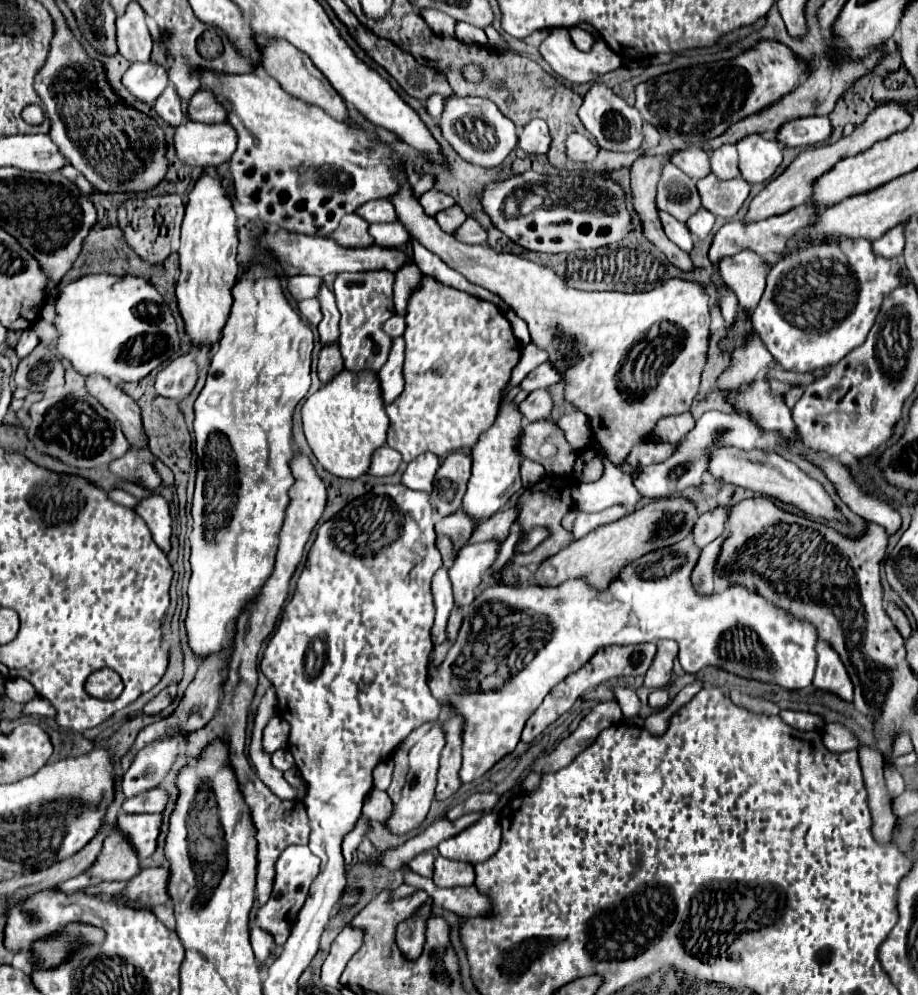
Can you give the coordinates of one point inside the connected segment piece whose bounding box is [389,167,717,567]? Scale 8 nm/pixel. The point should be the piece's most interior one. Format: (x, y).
(660, 337)

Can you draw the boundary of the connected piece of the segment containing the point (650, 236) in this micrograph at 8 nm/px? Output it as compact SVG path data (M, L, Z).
M665 153L665 155L657 155L657 157L639 157L633 165L631 165L631 205L633 205L633 211L637 213L639 221L641 221L641 229L643 229L643 235L647 241L651 241L659 251L665 253L665 257L675 265L679 267L681 271L689 271L693 267L689 255L685 251L681 251L677 245L673 245L667 235L663 233L663 227L659 225L659 217L657 217L657 207L655 207L655 181L659 181L659 169L661 169L661 163L669 159L671 153Z

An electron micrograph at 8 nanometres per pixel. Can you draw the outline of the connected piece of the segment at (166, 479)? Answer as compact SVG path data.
M153 455L151 463L153 463L153 467L157 469L157 473L161 477L161 485L163 487L173 487L173 473L171 473L171 469L167 465L163 465L163 461L159 461L159 457L155 457L155 455Z

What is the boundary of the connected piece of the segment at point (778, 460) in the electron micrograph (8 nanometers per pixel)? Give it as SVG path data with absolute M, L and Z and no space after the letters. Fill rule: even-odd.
M723 449L723 453L715 453L711 459L711 469L707 469L709 475L721 479L723 483L733 483L745 489L751 489L755 493L767 495L771 499L783 501L787 505L797 507L809 517L821 517L825 521L837 521L847 525L847 517L841 513L841 509L833 503L833 499L827 495L827 491L821 487L819 481L811 479L807 473L803 473L797 465L783 459L781 455L763 453L759 449L751 449L743 453L743 449Z

